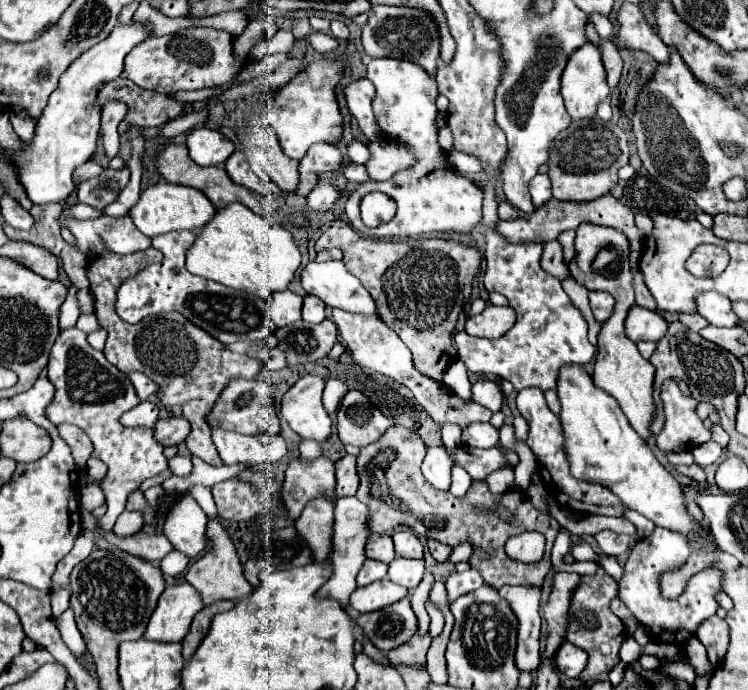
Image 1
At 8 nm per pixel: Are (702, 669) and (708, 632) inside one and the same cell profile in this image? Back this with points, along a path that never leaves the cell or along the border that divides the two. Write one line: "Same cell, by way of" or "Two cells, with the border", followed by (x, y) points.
Two cells, with the border (694, 636), (697, 636), (697, 639), (705, 646), (709, 661), (715, 665)

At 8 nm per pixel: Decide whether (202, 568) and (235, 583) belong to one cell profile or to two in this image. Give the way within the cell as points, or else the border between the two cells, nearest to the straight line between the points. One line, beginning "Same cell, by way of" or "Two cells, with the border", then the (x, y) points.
Same cell, by way of (219, 581)

